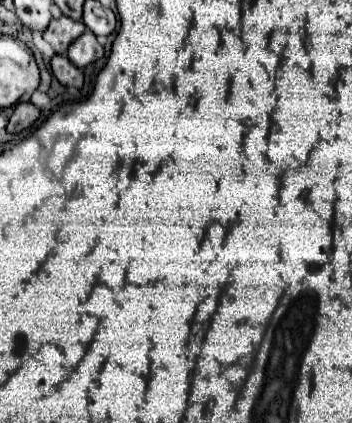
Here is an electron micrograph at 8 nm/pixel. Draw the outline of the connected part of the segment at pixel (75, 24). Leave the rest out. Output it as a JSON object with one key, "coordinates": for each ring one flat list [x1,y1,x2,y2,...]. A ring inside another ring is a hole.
{"coordinates":[[59,17,59,19,51,19,47,31,43,33,45,41,53,47,53,51,57,55,65,55,67,53,67,47,79,37,85,33,85,25,81,21,73,21,69,17]]}

